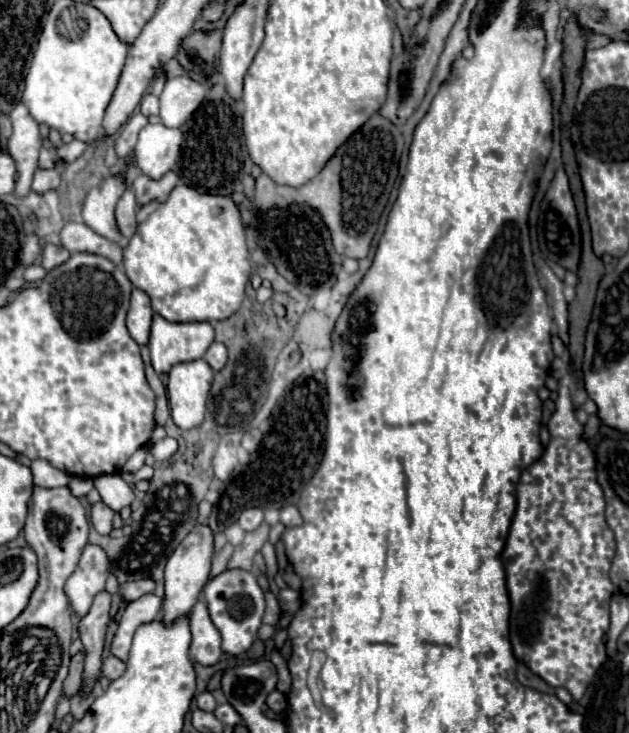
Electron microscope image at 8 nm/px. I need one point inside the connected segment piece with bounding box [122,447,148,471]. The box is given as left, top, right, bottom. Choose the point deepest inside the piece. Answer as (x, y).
(137, 461)

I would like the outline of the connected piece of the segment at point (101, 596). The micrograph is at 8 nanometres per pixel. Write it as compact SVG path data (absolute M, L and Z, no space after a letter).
M102 591L96 595L90 613L82 617L78 625L80 641L84 645L84 657L86 657L82 685L80 685L82 695L90 695L94 689L94 683L100 677L100 663L102 663L104 645L106 645L108 621L110 621L110 593Z

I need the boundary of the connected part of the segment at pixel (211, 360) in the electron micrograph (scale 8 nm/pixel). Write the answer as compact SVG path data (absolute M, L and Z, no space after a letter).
M212 343L204 355L206 363L214 369L214 371L220 371L224 365L226 365L226 347L222 343Z

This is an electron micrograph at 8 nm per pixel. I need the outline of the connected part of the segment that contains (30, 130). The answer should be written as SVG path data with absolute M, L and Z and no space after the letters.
M14 107L10 113L10 121L14 127L12 137L6 143L6 153L14 159L18 179L16 179L16 197L26 197L32 185L34 171L38 167L38 153L42 147L38 123L30 119L26 107Z

